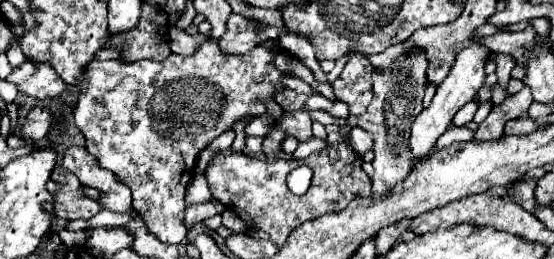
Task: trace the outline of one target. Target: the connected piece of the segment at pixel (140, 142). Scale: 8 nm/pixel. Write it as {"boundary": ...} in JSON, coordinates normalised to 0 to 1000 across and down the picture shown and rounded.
{"boundary":[[[375,151],[350,212],[318,212],[310,205],[303,228],[296,228],[296,243],[285,243],[285,236],[245,236],[245,243],[213,243],[213,236],[166,236],[152,259],[152,297],[141,313],[141,344],[144,344],[144,367],[141,367],[141,405],[134,421],[134,475],[137,490],[152,514],[155,529],[155,568],[159,583],[181,622],[181,637],[188,653],[199,653],[202,668],[209,668],[224,707],[231,707],[231,722],[238,730],[238,799],[245,822],[253,822],[260,846],[264,846],[264,876],[267,892],[274,892],[274,907],[282,907],[292,938],[329,938],[336,923],[336,900],[332,892],[332,869],[325,861],[325,846],[332,838],[332,753],[336,753],[336,722],[339,707],[347,699],[350,683],[350,637],[354,637],[354,614],[361,598],[365,575],[372,575],[394,521],[401,521],[404,506],[419,498],[433,459],[444,459],[444,452],[469,452],[477,436],[484,436],[480,421],[480,398],[484,390],[495,390],[498,359],[513,344],[509,328],[509,297],[516,297],[520,282],[516,274],[505,274],[498,251],[495,251],[495,220],[498,212],[513,212],[520,228],[534,228],[527,205],[513,197],[502,158],[480,158],[480,166],[469,166],[466,181],[458,181],[455,197],[440,205],[440,212],[404,212],[394,181],[394,166],[386,151]]]}

